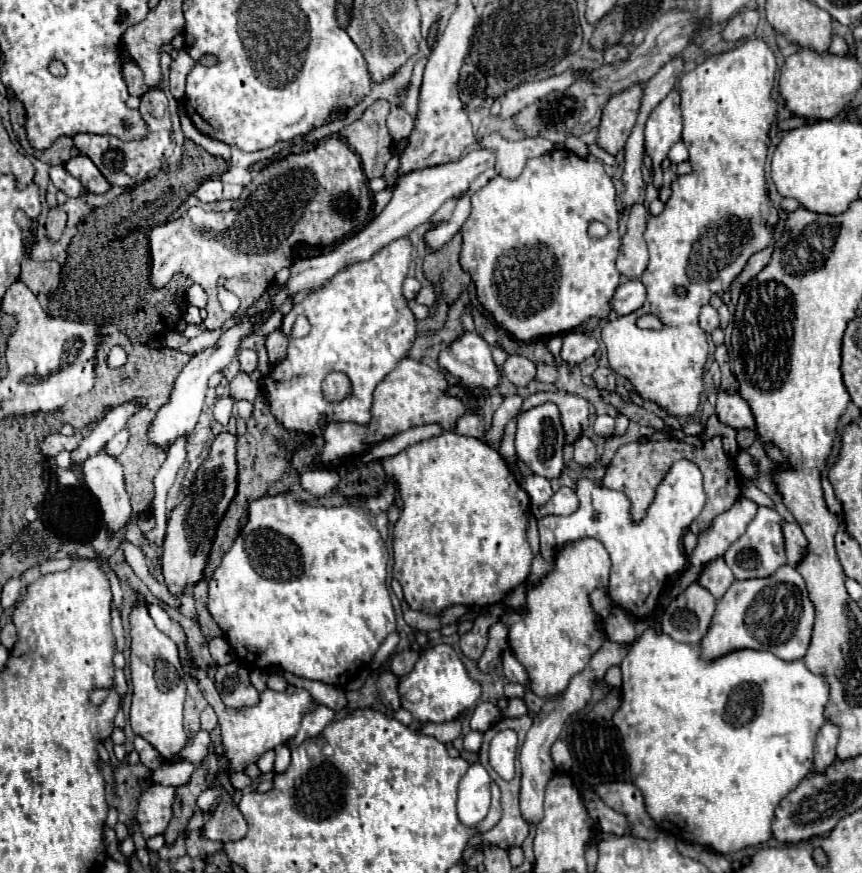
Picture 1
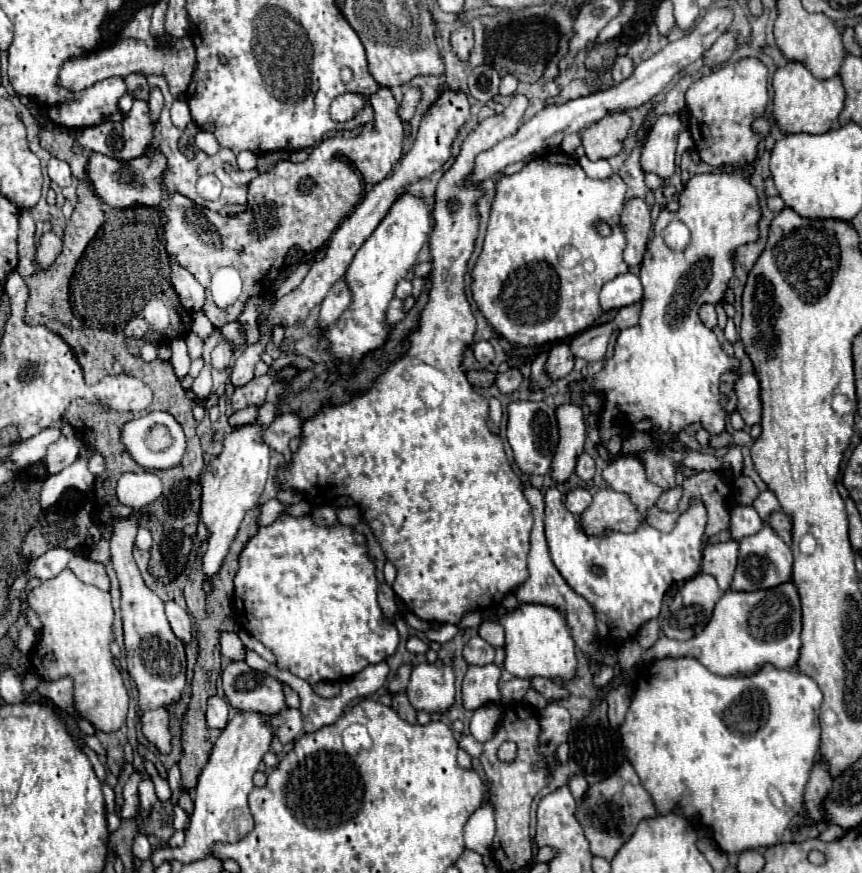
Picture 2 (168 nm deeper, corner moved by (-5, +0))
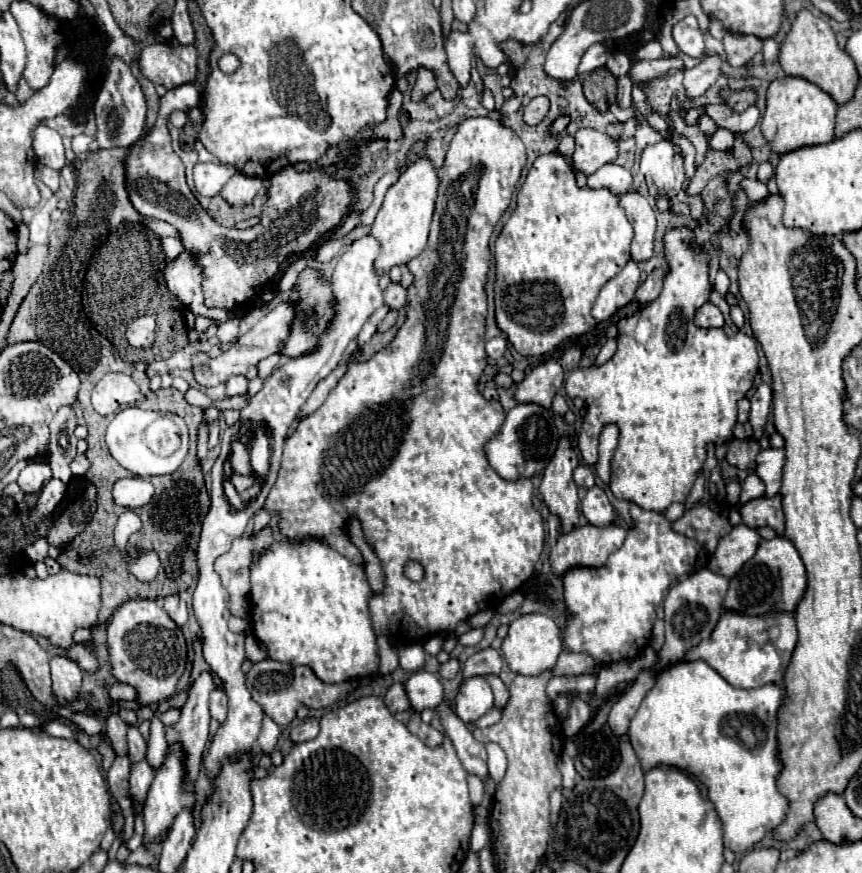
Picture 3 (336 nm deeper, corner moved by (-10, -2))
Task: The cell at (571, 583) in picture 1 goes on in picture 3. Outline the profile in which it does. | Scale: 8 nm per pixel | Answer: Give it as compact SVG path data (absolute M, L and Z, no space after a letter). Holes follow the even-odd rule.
M523 614L511 622L509 634L503 638L501 650L511 672L523 676L539 676L541 672L553 668L557 662L557 656L561 652L559 628L553 622L553 618L545 614Z

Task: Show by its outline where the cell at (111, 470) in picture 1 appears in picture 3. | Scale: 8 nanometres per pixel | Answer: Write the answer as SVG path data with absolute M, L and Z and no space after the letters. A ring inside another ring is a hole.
M136 598L121 604L107 626L107 648L111 664L109 672L119 682L135 686L139 696L145 696L145 704L161 702L175 692L187 658L185 638L181 628L156 600Z

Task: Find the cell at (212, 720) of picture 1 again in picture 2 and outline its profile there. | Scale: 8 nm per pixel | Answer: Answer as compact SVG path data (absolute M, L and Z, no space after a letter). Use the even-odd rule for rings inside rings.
M212 696L208 700L208 708L206 708L206 722L210 728L218 728L222 730L228 722L228 704L218 698L218 696Z

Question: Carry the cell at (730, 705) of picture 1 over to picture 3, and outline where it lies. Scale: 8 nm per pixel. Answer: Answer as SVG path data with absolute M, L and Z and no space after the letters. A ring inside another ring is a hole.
M695 660L695 662L679 662L679 664L673 664L669 668L665 668L661 674L657 674L657 680L655 680L655 686L645 694L643 698L643 704L639 706L637 714L633 716L631 720L631 726L629 726L629 740L631 740L631 746L641 762L641 768L643 770L649 770L649 768L655 768L659 764L663 766L675 766L675 768L683 768L687 772L691 772L693 776L697 776L703 784L707 784L709 788L709 800L715 804L717 808L717 814L723 822L723 830L725 830L725 846L731 848L735 854L743 854L747 852L747 848L751 848L753 844L757 844L767 832L775 830L781 820L785 818L787 810L789 810L789 802L785 796L781 796L777 792L777 776L781 772L781 762L779 762L779 756L777 756L777 710L783 702L783 686L779 684L765 684L761 688L755 688L755 690L741 690L741 688L733 688L719 672L715 672L707 662L703 660Z

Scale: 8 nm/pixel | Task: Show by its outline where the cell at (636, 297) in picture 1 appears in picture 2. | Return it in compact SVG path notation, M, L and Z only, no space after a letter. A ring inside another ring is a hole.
M622 274L610 280L600 292L602 310L618 310L642 300L642 284L636 274Z

